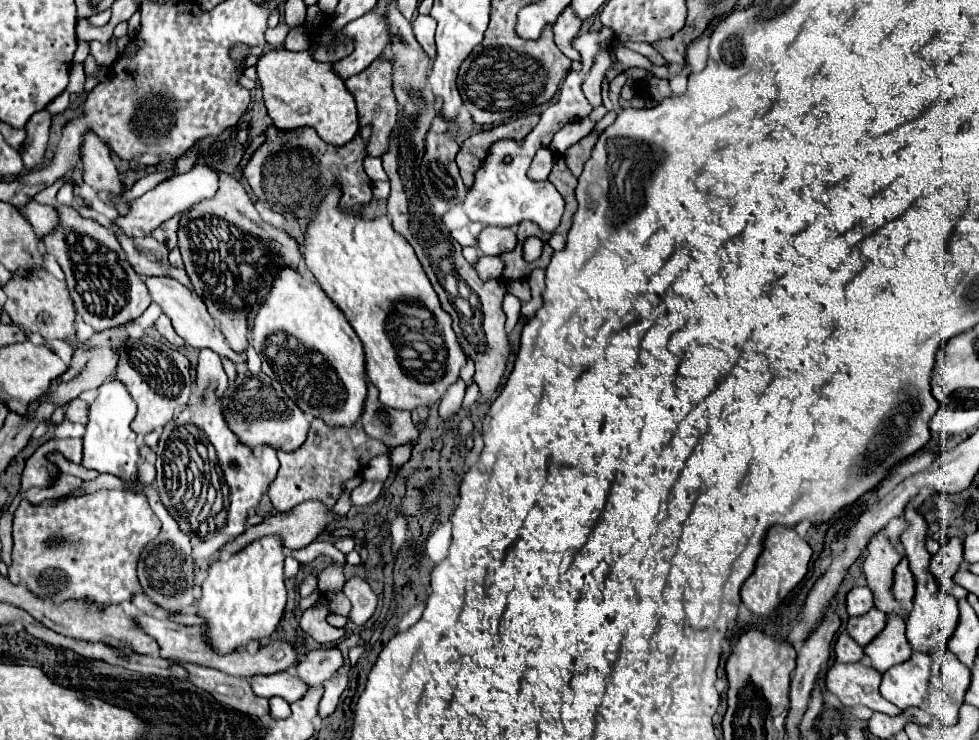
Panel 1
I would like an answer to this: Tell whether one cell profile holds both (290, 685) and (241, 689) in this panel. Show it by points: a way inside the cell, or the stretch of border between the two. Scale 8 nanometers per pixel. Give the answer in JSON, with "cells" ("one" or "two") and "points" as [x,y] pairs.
{"cells":"two","points":[[249,679],[249,682],[253,687],[253,692],[255,692],[255,694],[257,694],[257,696],[260,697]]}

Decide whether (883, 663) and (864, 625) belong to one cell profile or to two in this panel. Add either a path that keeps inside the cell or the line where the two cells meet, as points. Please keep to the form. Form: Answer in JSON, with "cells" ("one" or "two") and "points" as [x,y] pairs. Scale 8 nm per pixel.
{"cells":"two","points":[[864,647],[872,643],[874,639],[877,639],[877,636],[880,636],[880,633],[885,629],[885,626],[887,625],[888,615]]}

